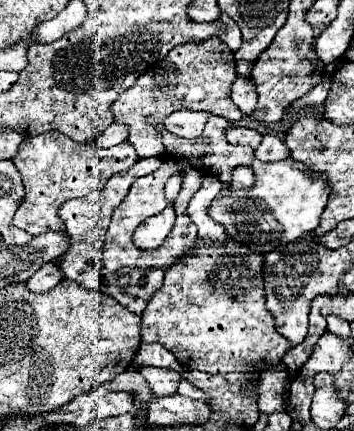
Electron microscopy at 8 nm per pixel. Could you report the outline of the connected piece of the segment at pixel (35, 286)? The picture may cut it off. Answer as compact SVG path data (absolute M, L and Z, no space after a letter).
M46 263L46 265L42 265L42 267L26 281L26 287L28 287L32 293L46 293L46 291L54 289L62 279L64 279L64 273L60 271L60 267L54 265L54 263Z

